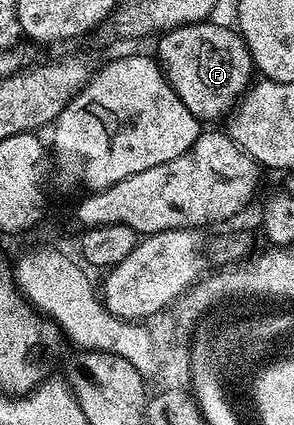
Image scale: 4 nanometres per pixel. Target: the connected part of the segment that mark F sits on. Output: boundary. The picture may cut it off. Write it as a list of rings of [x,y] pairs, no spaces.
[[[211,19],[192,21],[190,25],[171,29],[158,38],[159,67],[173,91],[177,91],[177,99],[189,107],[200,123],[226,118],[253,81],[251,52],[242,36],[234,28],[226,29],[213,22]]]

